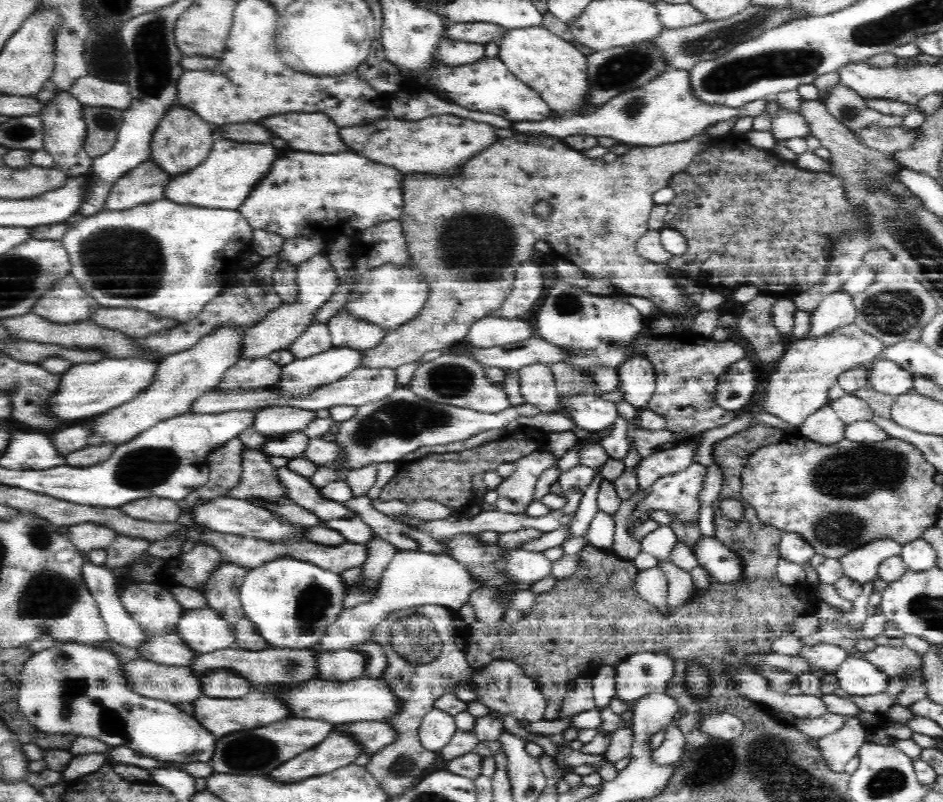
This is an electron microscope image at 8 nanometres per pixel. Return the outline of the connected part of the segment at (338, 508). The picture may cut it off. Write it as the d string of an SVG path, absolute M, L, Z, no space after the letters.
M288 466L275 468L275 478L286 491L288 501L314 512L322 521L355 517L344 502L327 500L321 494L321 489L315 487L309 478L291 471Z

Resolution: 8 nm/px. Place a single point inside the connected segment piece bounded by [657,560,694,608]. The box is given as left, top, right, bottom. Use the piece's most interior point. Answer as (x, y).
(680, 587)

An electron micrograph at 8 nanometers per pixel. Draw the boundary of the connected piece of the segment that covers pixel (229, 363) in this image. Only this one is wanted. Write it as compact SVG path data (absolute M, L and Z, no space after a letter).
M218 325L206 336L202 336L191 348L173 356L162 358L156 369L154 381L143 390L139 396L125 404L102 413L94 422L92 428L106 446L114 447L116 442L129 443L146 430L160 422L191 413L193 403L207 391L214 390L221 383L225 373L237 364L244 351L244 331L238 325Z

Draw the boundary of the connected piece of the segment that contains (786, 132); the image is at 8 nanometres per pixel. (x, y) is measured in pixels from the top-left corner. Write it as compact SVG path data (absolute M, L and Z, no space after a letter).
M768 98L765 112L771 116L770 132L779 145L789 138L805 138L811 135L805 118L798 111L778 107L776 100Z

